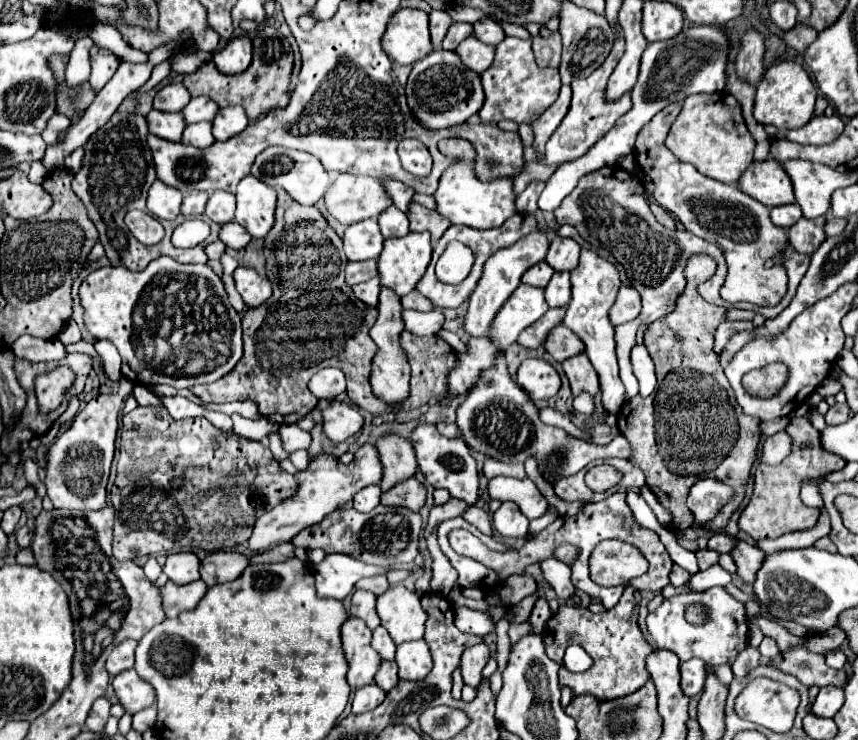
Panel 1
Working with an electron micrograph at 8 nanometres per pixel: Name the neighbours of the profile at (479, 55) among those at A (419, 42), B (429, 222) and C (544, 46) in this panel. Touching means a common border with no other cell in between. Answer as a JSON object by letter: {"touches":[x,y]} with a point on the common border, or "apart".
{"A":"apart","B":"apart","C":"apart"}

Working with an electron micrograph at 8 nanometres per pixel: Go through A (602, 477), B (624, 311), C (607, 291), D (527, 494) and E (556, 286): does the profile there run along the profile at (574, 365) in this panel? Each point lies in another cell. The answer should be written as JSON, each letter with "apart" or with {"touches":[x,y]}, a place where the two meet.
{"A":"apart","B":"apart","C":{"touches":[594,369]},"D":"apart","E":"apart"}

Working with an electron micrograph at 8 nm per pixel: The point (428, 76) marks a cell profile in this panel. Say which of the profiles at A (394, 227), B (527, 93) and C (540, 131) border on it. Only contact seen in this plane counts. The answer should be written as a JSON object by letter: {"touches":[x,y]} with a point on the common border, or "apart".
{"A":"apart","B":{"touches":[483,92]},"C":"apart"}

